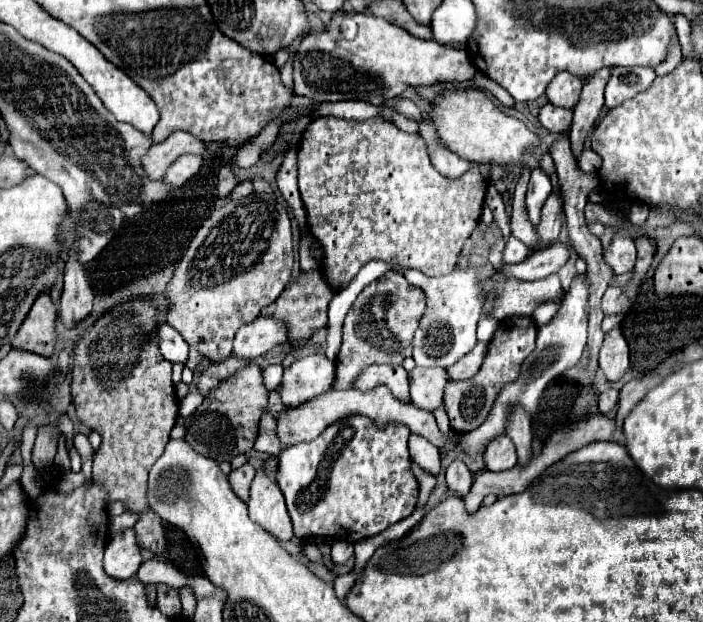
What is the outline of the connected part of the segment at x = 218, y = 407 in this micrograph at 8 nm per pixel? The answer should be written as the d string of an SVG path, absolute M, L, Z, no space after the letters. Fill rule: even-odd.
M251 363L247 365L247 369L239 369L215 391L211 391L211 395L205 397L205 401L197 407L197 411L187 419L185 439L197 453L215 459L217 463L231 461L233 457L253 449L259 419L267 411L267 401L269 391L263 383L263 371L261 367Z

